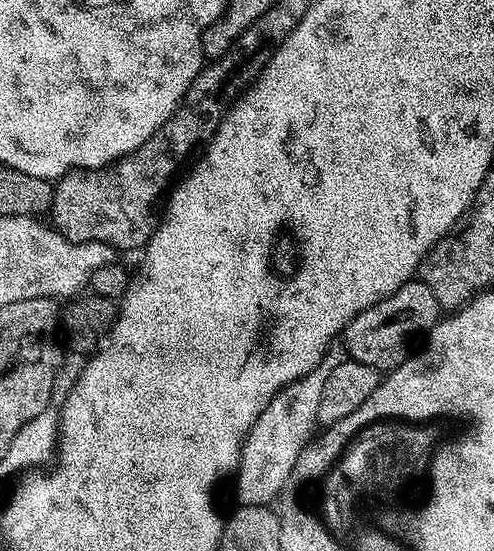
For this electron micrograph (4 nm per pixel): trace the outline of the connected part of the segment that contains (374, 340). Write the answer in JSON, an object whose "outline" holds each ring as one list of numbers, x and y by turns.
{"outline":[[412,279,393,291,393,295,373,303,373,307,353,318,341,334,341,344,350,360,365,363,380,371,390,371,407,360,412,352,411,344,430,333,439,320,441,310,433,291,429,291,422,279]]}

